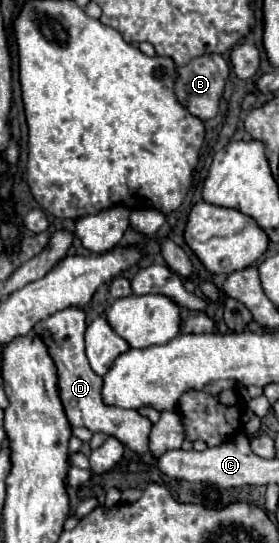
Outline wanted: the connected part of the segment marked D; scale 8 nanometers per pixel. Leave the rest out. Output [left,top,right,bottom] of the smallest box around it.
[32,308,152,454]

